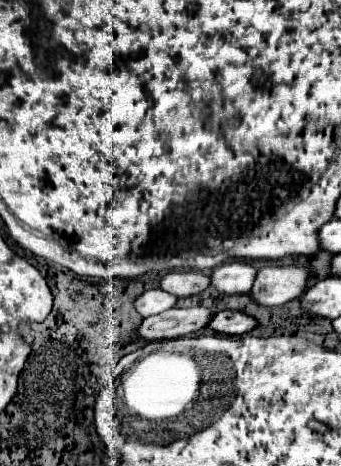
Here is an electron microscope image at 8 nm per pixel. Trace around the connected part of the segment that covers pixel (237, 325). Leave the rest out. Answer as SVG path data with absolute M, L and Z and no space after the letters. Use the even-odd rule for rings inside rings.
M240 310L218 312L212 318L212 322L208 324L210 330L214 330L218 334L226 334L226 336L242 336L242 334L252 332L256 326L258 326L258 322Z

